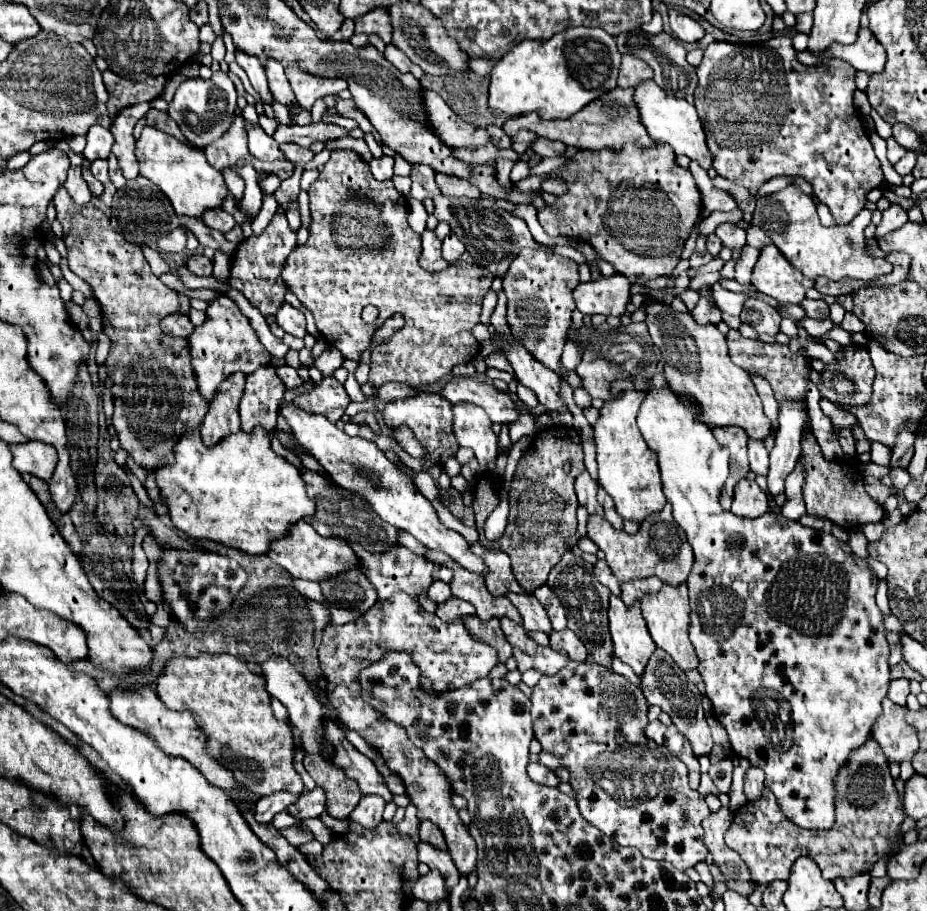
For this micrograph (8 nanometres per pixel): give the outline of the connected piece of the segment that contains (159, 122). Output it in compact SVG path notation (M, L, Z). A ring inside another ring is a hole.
M151 108L151 110L149 110L149 112L147 112L147 114L145 114L137 124L135 124L133 136L136 140L141 136L141 132L145 124L151 124L151 126L155 126L155 128L159 128L159 130L163 130L163 132L167 132L167 134L175 136L177 140L187 142L187 140L183 138L183 134L181 134L179 126L175 126L175 122L169 118L169 114L167 114L167 112L161 112L161 110Z

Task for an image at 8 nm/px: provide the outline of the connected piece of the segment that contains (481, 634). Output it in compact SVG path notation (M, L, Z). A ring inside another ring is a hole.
M469 614L469 616L463 616L463 622L469 626L469 632L477 636L477 640L487 640L487 644L491 644L497 654L499 654L499 662L507 662L507 658L511 658L511 644L507 642L501 626L499 626L499 620L479 620L477 614Z

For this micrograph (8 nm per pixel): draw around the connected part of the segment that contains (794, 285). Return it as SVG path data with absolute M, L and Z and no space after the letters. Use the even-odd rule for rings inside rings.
M769 244L761 250L761 256L753 268L751 284L779 302L799 304L805 298L805 292L813 286L813 280L805 278L773 244Z

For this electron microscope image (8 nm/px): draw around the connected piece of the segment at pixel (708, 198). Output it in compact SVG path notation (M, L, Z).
M691 162L689 164L689 170L701 190L701 196L703 196L703 206L709 210L709 212L715 212L715 210L721 210L721 212L727 212L729 208L737 208L735 200L723 192L723 190L717 190L713 186L713 180L709 178L707 170L703 170L697 162Z

